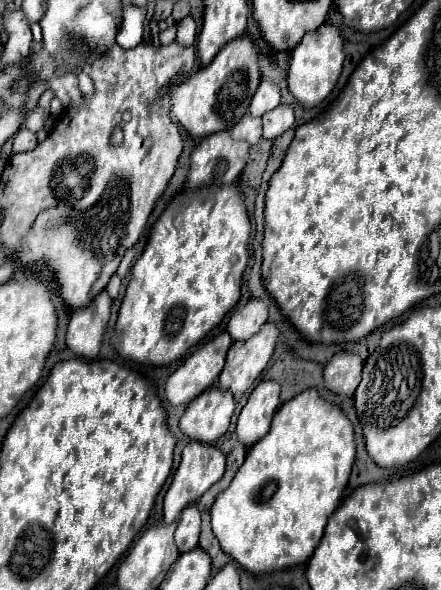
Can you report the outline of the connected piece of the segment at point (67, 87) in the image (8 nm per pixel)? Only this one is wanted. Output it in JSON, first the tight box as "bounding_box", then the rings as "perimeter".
{"bounding_box":[50,74,84,108],"perimeter":[[[72,74],[54,78],[50,88],[52,88],[52,92],[60,98],[60,102],[62,102],[64,108],[84,104],[84,94],[82,94],[80,88],[78,88],[78,78],[72,76]]]}

